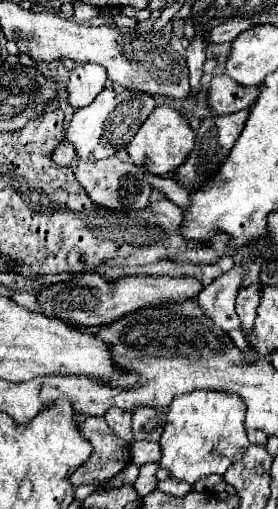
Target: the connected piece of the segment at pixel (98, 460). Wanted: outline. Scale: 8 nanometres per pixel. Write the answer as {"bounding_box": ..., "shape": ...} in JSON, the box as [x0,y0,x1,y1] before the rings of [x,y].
{"bounding_box":[70,416,130,488],"shape":[[[100,416],[98,418],[86,418],[84,424],[80,424],[80,430],[92,442],[94,450],[92,450],[90,458],[70,476],[70,482],[72,482],[74,488],[78,488],[80,484],[88,484],[88,482],[104,482],[104,480],[116,476],[120,470],[126,468],[126,462],[130,460],[130,444],[126,440],[118,438],[110,430],[110,426],[106,424],[104,418],[100,418]]]}

